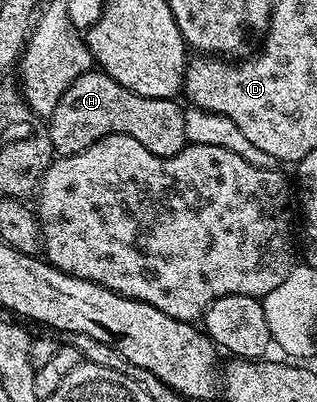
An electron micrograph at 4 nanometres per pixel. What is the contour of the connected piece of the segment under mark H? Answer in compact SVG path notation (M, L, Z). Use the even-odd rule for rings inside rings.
M101 70L81 74L57 102L53 114L46 121L49 138L59 156L72 156L84 152L101 138L113 134L126 134L137 138L145 150L158 156L172 156L187 147L185 134L185 108L178 99L145 98L125 90Z

